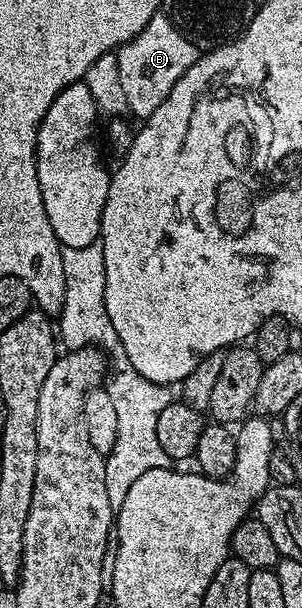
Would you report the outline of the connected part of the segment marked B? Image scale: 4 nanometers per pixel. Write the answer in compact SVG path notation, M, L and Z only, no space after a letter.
M155 16L135 38L122 43L116 53L120 64L120 84L124 87L124 97L128 99L128 111L131 115L135 114L138 120L152 116L152 112L164 104L176 80L180 80L180 76L184 76L184 72L188 72L188 68L192 68L192 64L200 57L200 51L177 28L171 26L169 18L165 16Z

